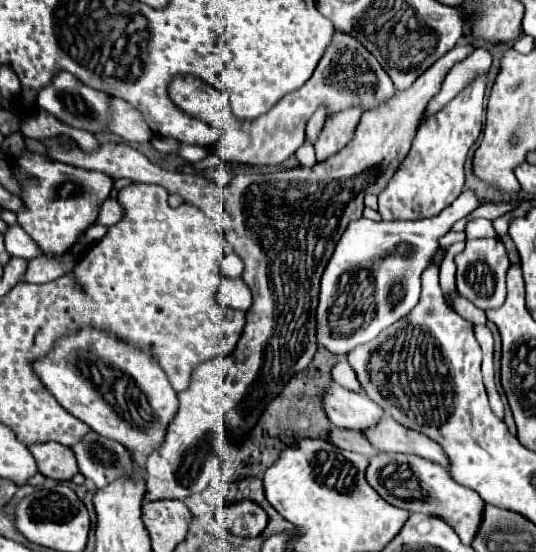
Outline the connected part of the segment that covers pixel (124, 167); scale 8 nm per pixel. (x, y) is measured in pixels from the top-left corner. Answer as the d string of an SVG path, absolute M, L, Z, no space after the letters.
M458 44L454 46L448 54L444 54L438 62L434 62L408 90L396 92L392 100L386 104L362 114L360 124L356 128L356 134L352 142L328 158L322 164L316 164L314 168L304 170L304 178L310 184L310 188L298 190L298 194L292 194L290 198L290 170L286 172L276 172L276 174L238 174L232 178L230 186L220 188L214 180L194 176L194 174L182 174L182 172L172 172L164 170L156 164L152 164L144 154L138 150L126 146L126 144L102 144L98 152L86 154L82 148L66 150L58 142L58 138L48 138L44 144L50 148L50 158L72 164L78 168L86 170L100 170L106 172L108 176L116 178L128 178L132 182L146 182L146 184L160 184L164 186L170 194L180 194L184 202L202 208L206 216L214 220L218 228L224 230L226 240L234 248L234 252L242 258L244 262L244 282L252 290L254 304L246 312L246 326L242 332L242 338L236 346L236 350L230 356L216 358L202 362L194 374L188 390L178 394L180 408L176 418L170 424L170 430L166 432L164 444L152 452L144 466L146 466L146 498L144 500L162 500L162 498L186 498L190 494L202 492L210 484L210 466L208 460L214 454L214 442L216 442L216 426L224 424L226 426L226 438L232 444L242 444L246 440L246 434L258 424L258 418L266 410L268 402L272 402L286 382L298 370L306 370L316 354L316 308L318 308L318 290L320 290L320 276L334 252L334 246L338 238L344 234L346 226L352 220L362 218L364 210L364 196L366 194L380 194L390 178L396 174L398 166L406 160L406 154L410 152L414 134L426 114L426 106L434 94L442 88L442 78L446 78L446 70L454 66L454 62L462 62L466 54L472 54L476 46L466 46Z

